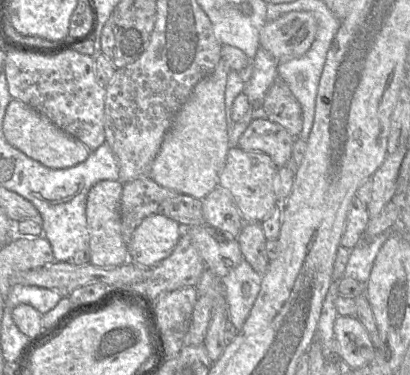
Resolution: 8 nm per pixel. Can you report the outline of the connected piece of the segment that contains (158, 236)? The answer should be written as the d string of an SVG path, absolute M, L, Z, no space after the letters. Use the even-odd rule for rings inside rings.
M161 214L148 216L133 232L127 246L129 260L141 268L152 268L171 255L182 234L178 222Z

